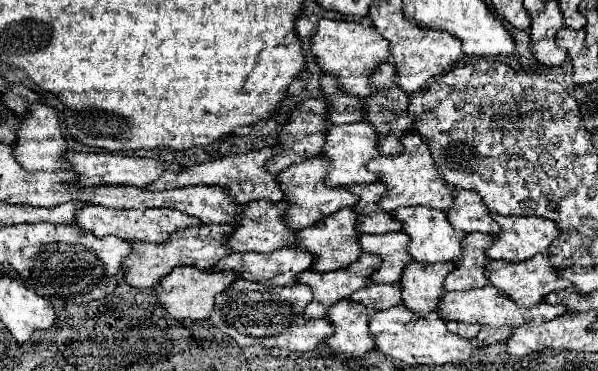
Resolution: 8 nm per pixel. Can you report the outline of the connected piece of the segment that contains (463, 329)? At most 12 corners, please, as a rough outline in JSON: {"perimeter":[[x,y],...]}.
{"perimeter":[[447,322],[447,330],[473,340],[479,332],[477,324]]}

